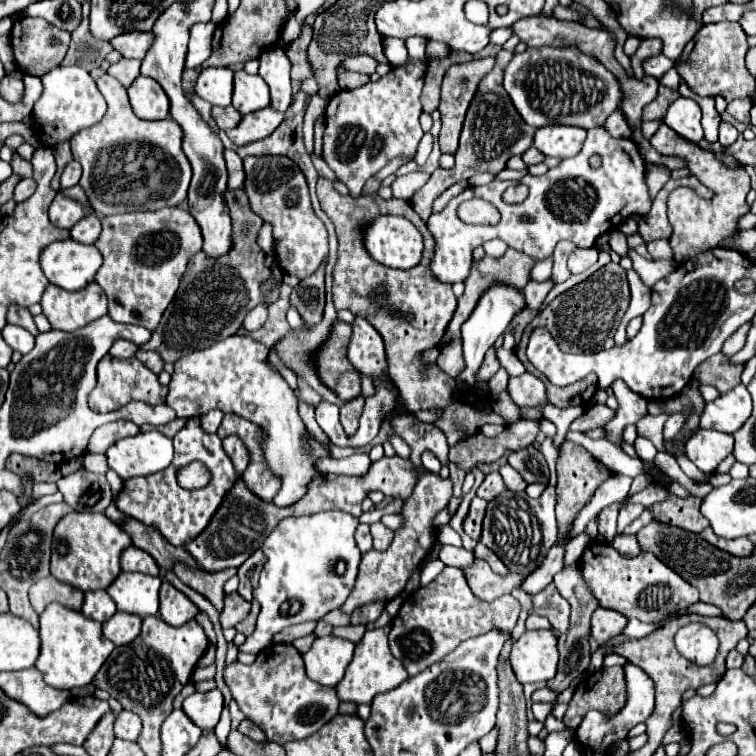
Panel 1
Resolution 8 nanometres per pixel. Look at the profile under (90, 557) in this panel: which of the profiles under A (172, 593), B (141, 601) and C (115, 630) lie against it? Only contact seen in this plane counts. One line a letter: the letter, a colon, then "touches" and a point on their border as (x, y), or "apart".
A: apart
B: touches (114, 579)
C: apart

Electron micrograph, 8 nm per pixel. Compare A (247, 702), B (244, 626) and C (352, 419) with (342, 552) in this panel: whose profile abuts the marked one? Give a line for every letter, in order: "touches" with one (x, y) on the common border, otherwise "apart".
A: touches (264, 648)
B: touches (257, 615)
C: apart

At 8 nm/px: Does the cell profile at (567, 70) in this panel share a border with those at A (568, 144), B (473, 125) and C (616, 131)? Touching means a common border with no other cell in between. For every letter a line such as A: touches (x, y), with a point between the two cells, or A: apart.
A: touches (562, 124)
B: touches (518, 111)
C: touches (609, 115)

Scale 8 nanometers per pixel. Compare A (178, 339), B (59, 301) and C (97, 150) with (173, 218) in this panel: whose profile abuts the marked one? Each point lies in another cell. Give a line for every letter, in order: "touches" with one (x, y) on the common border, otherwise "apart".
A: touches (176, 290)
B: touches (104, 293)
C: touches (140, 210)

